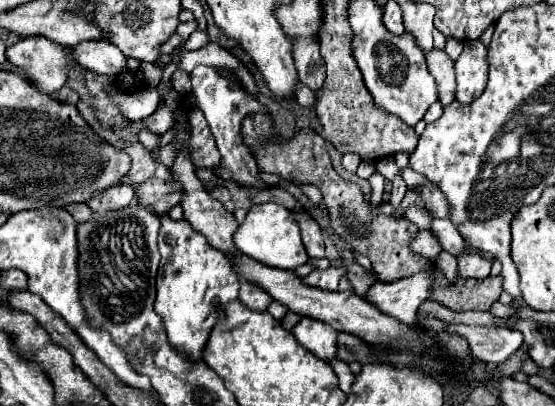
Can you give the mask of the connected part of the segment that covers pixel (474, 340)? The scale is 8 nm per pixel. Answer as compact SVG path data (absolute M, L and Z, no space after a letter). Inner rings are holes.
M417 318L417 322L425 328L447 328L449 332L457 332L469 340L471 352L475 358L485 360L491 366L505 362L521 344L523 336L519 330L495 328L495 326L463 326L463 324L443 324L435 318Z

